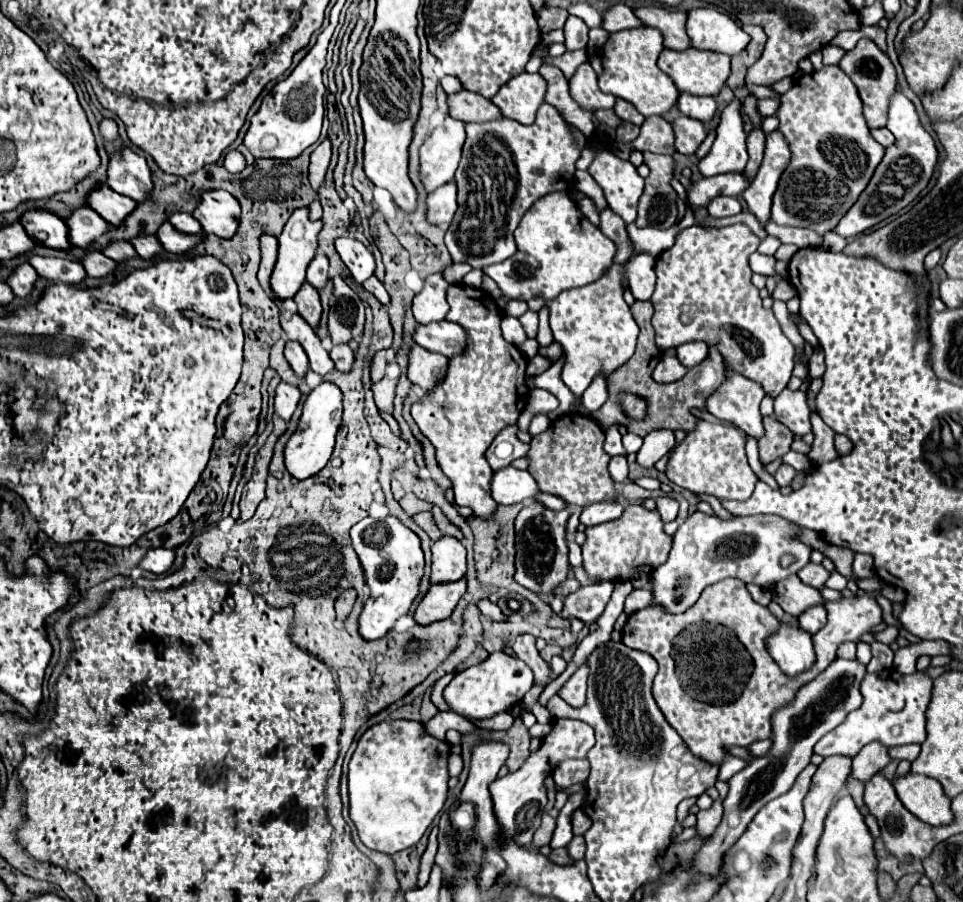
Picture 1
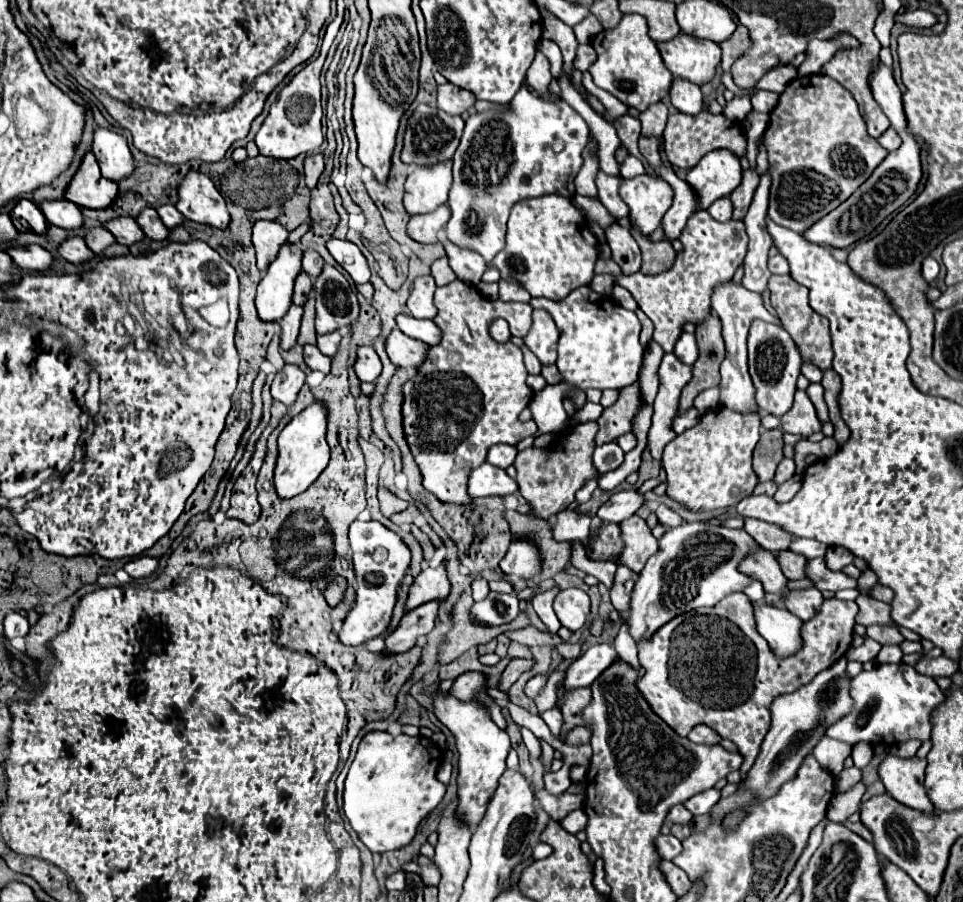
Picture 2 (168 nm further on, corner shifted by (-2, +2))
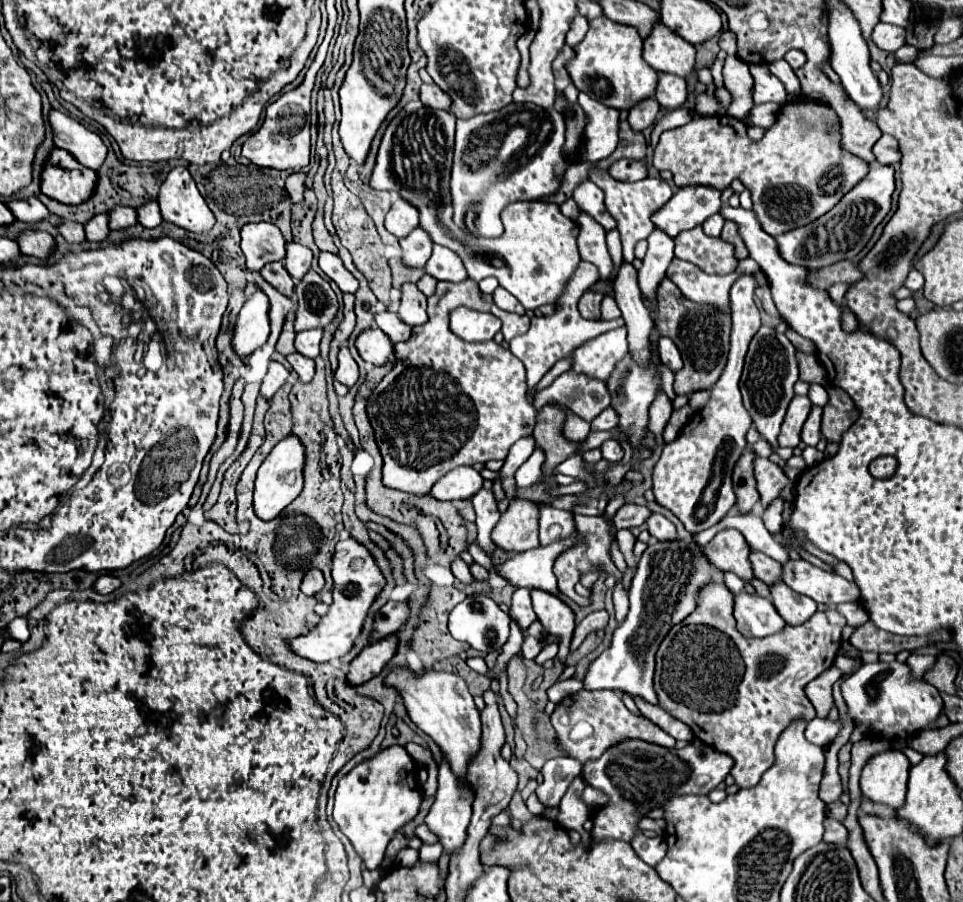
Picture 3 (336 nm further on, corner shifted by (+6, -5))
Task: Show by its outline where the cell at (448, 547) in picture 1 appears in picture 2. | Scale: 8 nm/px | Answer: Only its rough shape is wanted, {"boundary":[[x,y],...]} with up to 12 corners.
{"boundary":[[446,564],[416,576],[406,600],[412,610],[450,594]]}

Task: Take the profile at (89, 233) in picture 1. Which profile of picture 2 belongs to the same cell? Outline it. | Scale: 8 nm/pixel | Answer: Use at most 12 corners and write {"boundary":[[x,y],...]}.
{"boundary":[[70,200],[40,208],[52,226],[84,228],[82,208]]}

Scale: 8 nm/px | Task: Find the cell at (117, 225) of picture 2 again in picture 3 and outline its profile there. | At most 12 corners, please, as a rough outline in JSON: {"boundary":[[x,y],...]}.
{"boundary":[[94,215],[84,233],[88,241],[104,241],[110,233],[106,215]]}

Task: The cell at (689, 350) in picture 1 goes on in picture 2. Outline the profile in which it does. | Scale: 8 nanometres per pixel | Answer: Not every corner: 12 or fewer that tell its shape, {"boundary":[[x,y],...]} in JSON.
{"boundary":[[684,332],[674,354],[692,366],[698,358],[696,336]]}

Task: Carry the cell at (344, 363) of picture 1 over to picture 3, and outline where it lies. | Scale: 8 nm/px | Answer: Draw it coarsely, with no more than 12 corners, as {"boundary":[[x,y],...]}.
{"boundary":[[322,329],[298,331],[294,347],[316,359],[320,355]]}

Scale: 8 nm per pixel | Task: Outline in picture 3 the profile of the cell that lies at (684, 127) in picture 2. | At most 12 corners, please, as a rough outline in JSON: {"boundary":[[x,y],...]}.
{"boundary":[[786,103],[759,141],[727,114],[660,135],[676,187],[740,179],[768,235],[828,213],[868,173],[834,109]]}

